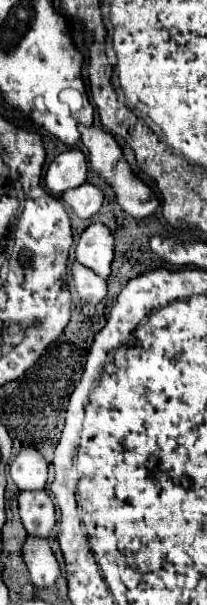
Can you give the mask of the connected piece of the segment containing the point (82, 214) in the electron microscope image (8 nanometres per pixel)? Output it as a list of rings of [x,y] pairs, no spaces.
[[[81,184],[63,194],[63,202],[81,218],[89,220],[103,204],[103,192],[93,184]]]

